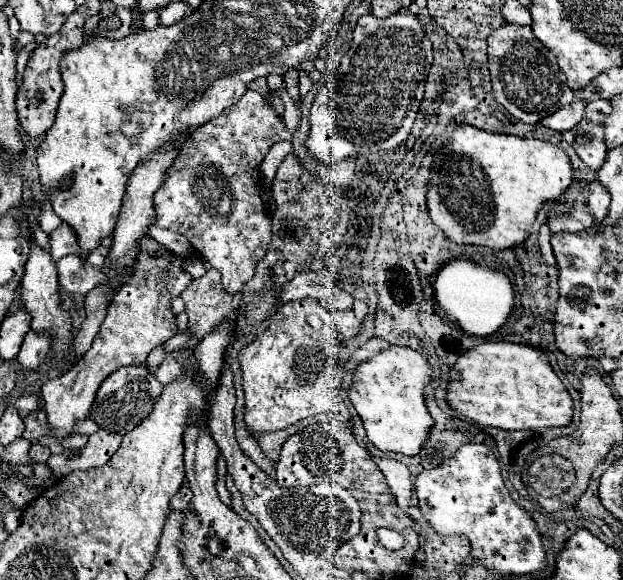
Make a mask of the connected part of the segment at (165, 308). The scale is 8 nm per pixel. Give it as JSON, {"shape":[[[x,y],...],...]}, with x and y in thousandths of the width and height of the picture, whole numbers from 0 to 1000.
{"shape":[[[226,434],[217,455],[213,476],[204,490],[188,503],[172,531],[172,545],[149,586],[149,597],[140,610],[117,631],[88,652],[88,659],[75,659],[66,672],[72,690],[72,710],[82,731],[82,752],[101,759],[117,748],[120,724],[143,717],[146,697],[162,659],[194,631],[223,631],[233,624],[236,610],[265,593],[274,579],[284,576],[281,538],[274,534],[278,507],[287,510],[300,490],[307,490],[310,476],[297,469],[294,445],[268,434],[268,438],[239,438]]]}

